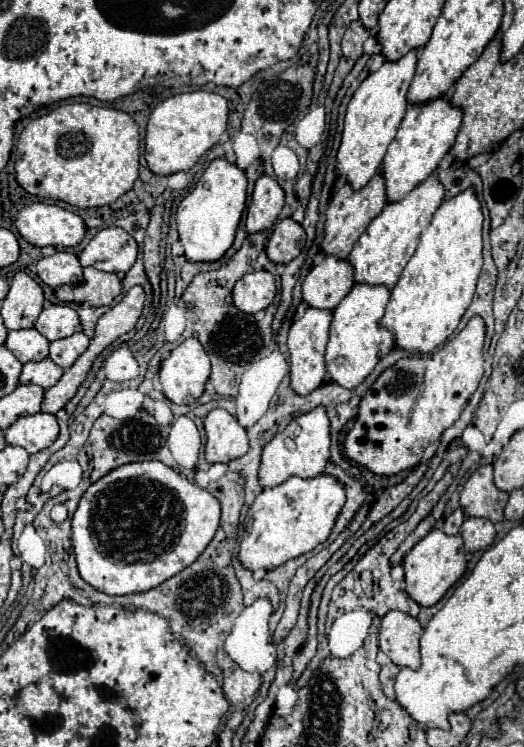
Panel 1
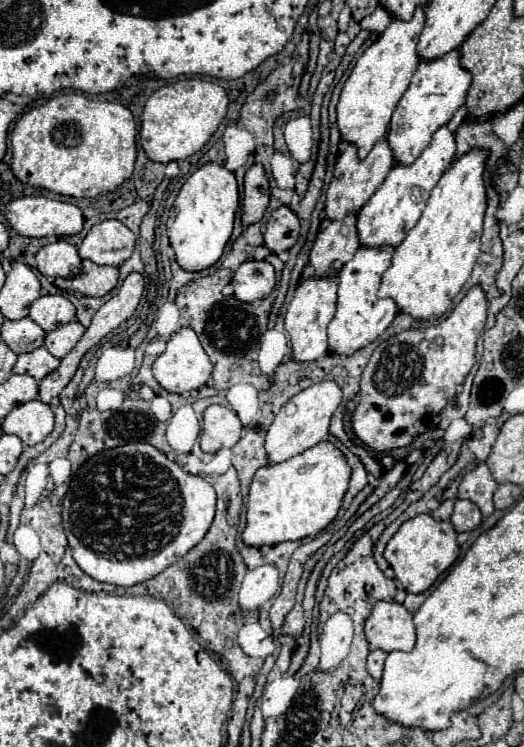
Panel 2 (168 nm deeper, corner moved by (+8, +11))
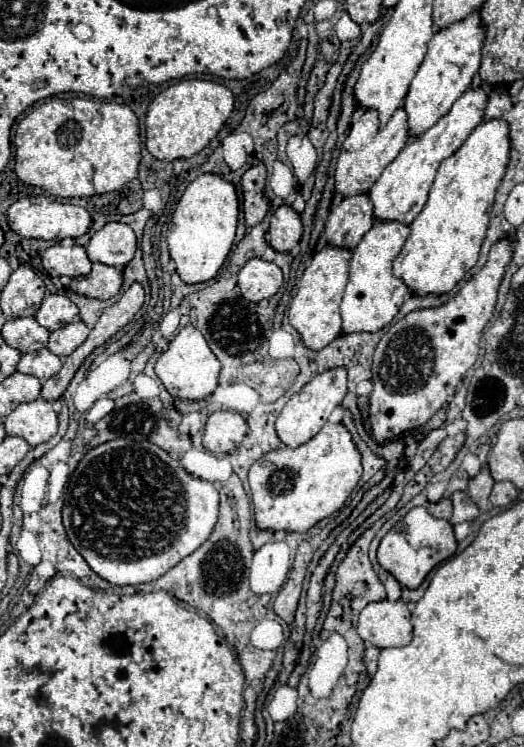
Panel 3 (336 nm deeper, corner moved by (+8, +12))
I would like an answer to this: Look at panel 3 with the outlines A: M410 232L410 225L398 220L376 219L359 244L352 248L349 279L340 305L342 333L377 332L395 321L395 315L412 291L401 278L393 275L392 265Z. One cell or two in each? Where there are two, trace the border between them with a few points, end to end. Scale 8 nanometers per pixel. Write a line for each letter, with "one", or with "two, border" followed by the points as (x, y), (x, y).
A: one

